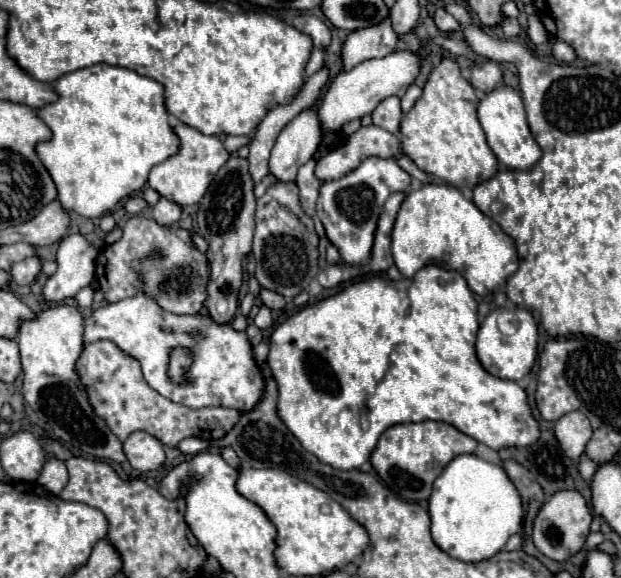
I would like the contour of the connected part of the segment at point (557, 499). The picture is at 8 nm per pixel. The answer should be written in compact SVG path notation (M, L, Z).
M562 490L558 494L552 494L550 500L538 512L534 520L534 544L546 558L564 562L584 548L586 536L590 534L590 524L592 524L592 514L580 492Z

